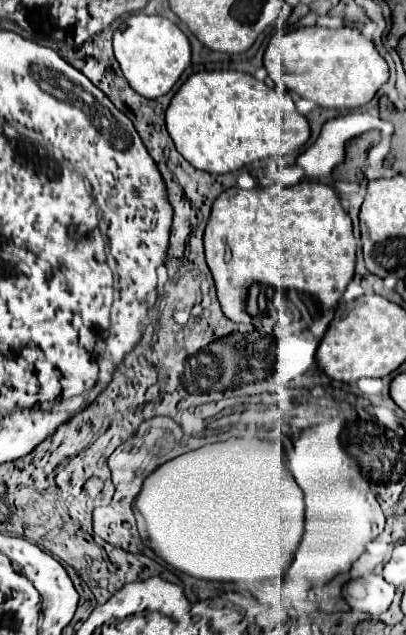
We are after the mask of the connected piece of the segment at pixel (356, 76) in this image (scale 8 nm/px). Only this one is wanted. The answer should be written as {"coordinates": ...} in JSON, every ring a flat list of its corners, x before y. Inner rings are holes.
{"coordinates":[[308,26,308,28,298,28,288,34,276,34,274,36,274,46,270,50,268,44,268,54,282,54,284,56,284,84,288,90,296,92,300,98,312,100,322,108,336,108,336,110,352,110,360,108,366,102,370,102,376,94,376,90,388,80,388,64,384,58,378,54,376,46,372,40,364,38,356,28,340,28,340,30,330,30,330,28,320,28,320,26]]}

